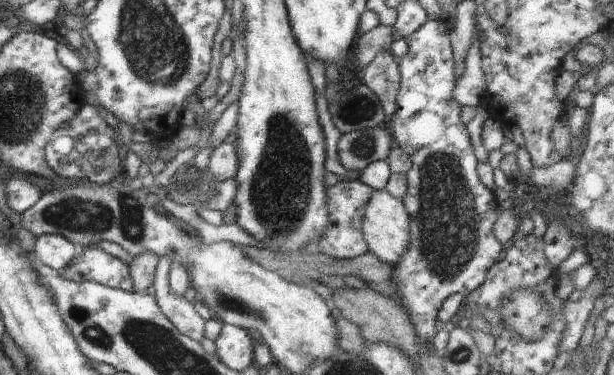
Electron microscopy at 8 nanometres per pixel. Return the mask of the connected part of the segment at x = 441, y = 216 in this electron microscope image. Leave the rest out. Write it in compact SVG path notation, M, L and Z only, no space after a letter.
M441 19L428 20L417 32L414 32L411 37L405 39L408 44L408 53L401 58L398 58L400 66L400 87L398 90L398 97L396 100L398 109L397 112L391 118L388 119L386 124L387 129L392 133L395 146L401 148L407 156L412 160L411 168L406 172L407 190L402 196L402 201L409 214L410 218L410 241L405 249L405 252L401 255L397 265L392 268L392 275L390 282L396 289L396 294L399 296L400 306L407 312L410 318L411 324L414 326L417 333L418 340L425 346L438 332L434 325L434 321L438 318L439 309L442 307L443 302L447 301L447 298L453 296L455 293L467 296L470 292L477 290L485 280L486 272L497 261L503 258L503 252L506 246L502 245L497 237L494 235L493 229L499 215L503 212L502 204L500 204L495 195L490 191L490 188L486 187L479 178L477 157L473 153L473 145L471 145L471 139L467 132L467 127L461 122L461 107L451 95L456 82L456 74L454 71L454 54L452 51L452 44L450 41L450 30L447 28L447 24Z

